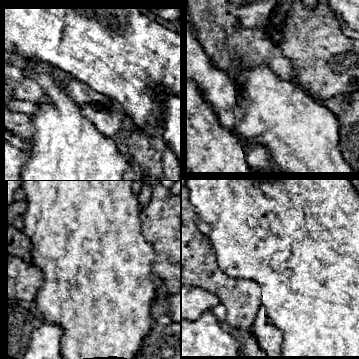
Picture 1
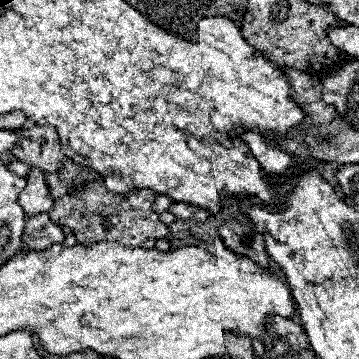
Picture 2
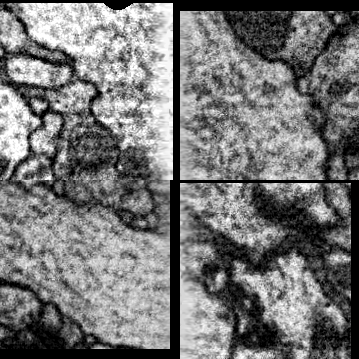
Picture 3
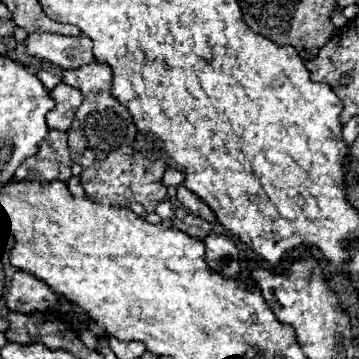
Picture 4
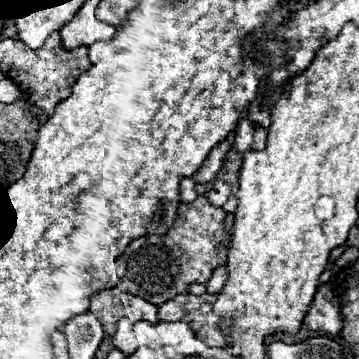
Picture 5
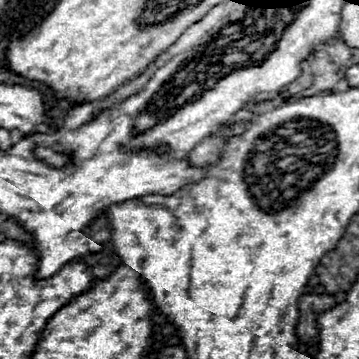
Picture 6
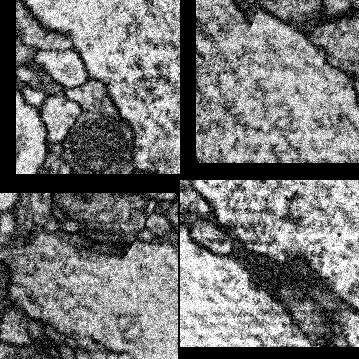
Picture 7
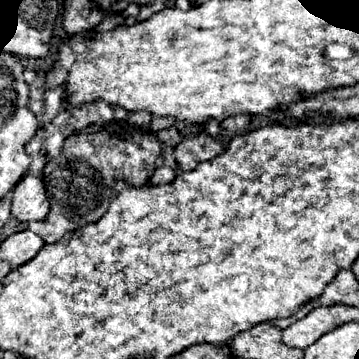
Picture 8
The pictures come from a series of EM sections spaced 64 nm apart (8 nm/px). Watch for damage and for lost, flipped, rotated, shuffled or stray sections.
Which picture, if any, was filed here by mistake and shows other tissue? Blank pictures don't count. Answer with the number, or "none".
6

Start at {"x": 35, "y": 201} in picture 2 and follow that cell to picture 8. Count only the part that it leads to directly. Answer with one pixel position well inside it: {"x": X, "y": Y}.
{"x": 30, "y": 202}

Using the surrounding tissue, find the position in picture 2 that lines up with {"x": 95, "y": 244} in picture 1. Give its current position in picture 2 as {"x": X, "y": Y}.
{"x": 107, "y": 295}

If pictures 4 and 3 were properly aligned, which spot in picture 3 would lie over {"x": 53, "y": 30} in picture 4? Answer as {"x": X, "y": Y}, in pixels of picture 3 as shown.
{"x": 36, "y": 52}

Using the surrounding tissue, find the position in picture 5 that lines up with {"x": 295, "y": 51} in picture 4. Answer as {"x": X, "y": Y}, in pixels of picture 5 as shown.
{"x": 43, "y": 128}

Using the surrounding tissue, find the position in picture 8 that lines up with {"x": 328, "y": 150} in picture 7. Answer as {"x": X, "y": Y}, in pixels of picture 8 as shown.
{"x": 292, "y": 239}

